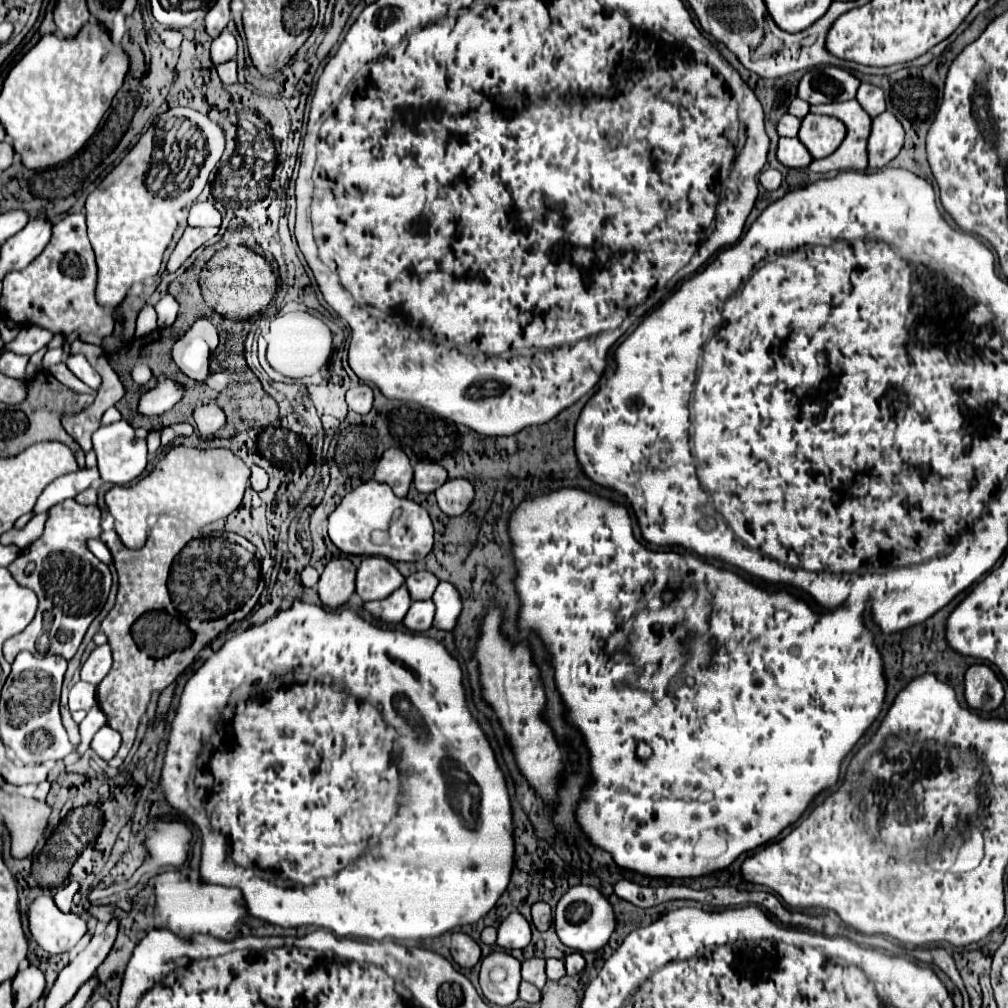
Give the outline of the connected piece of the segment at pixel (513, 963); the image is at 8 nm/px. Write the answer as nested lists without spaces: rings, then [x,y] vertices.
[[[492,952],[482,960],[480,988],[488,1002],[510,1006],[518,1000],[520,962],[508,952]]]

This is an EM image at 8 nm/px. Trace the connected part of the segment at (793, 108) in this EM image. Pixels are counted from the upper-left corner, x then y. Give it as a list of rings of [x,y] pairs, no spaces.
[[[794,98],[792,104],[788,106],[788,112],[794,114],[796,118],[804,118],[808,114],[808,110],[810,110],[810,106],[804,100],[800,100],[800,98]]]

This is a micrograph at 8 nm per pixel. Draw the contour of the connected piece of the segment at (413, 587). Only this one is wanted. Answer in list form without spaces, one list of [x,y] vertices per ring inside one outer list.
[[[428,570],[414,572],[406,578],[406,586],[408,586],[408,592],[410,592],[412,600],[430,600],[438,582],[440,580]]]

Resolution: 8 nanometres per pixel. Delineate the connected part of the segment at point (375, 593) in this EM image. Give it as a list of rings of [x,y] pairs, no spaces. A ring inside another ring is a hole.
[[[378,556],[364,558],[358,566],[356,592],[364,602],[388,598],[402,584],[404,584],[404,576],[386,558],[378,558]]]

